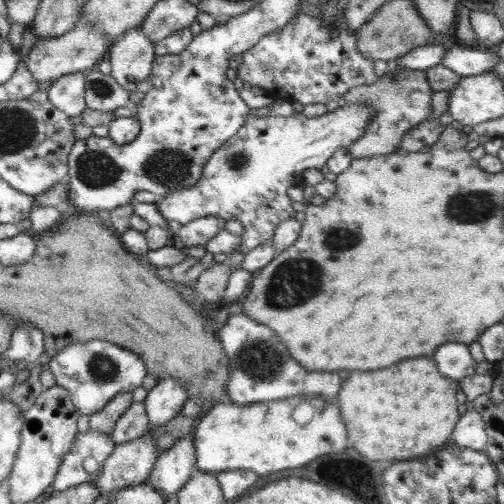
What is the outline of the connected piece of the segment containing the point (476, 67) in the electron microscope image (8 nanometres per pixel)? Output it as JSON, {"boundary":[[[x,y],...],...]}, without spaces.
{"boundary":[[[461,46],[444,49],[442,66],[450,68],[461,77],[476,76],[492,71],[498,59],[500,58],[497,55],[493,56],[474,47]]]}

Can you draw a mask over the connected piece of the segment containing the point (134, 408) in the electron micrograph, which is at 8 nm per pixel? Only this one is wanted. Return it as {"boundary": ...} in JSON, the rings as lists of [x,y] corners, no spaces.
{"boundary":[[[143,402],[132,403],[116,421],[110,435],[112,443],[116,446],[138,439],[149,432],[150,425]]]}

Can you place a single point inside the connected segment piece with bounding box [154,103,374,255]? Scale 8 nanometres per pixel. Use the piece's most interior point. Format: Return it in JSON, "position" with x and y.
{"position":[246,179]}

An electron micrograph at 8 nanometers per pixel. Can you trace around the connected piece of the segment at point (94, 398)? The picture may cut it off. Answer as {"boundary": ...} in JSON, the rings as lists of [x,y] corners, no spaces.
{"boundary":[[[102,340],[65,346],[50,359],[48,366],[49,372],[54,374],[55,384],[68,390],[74,406],[82,416],[100,412],[117,394],[140,388],[148,374],[144,362],[134,352]]]}

